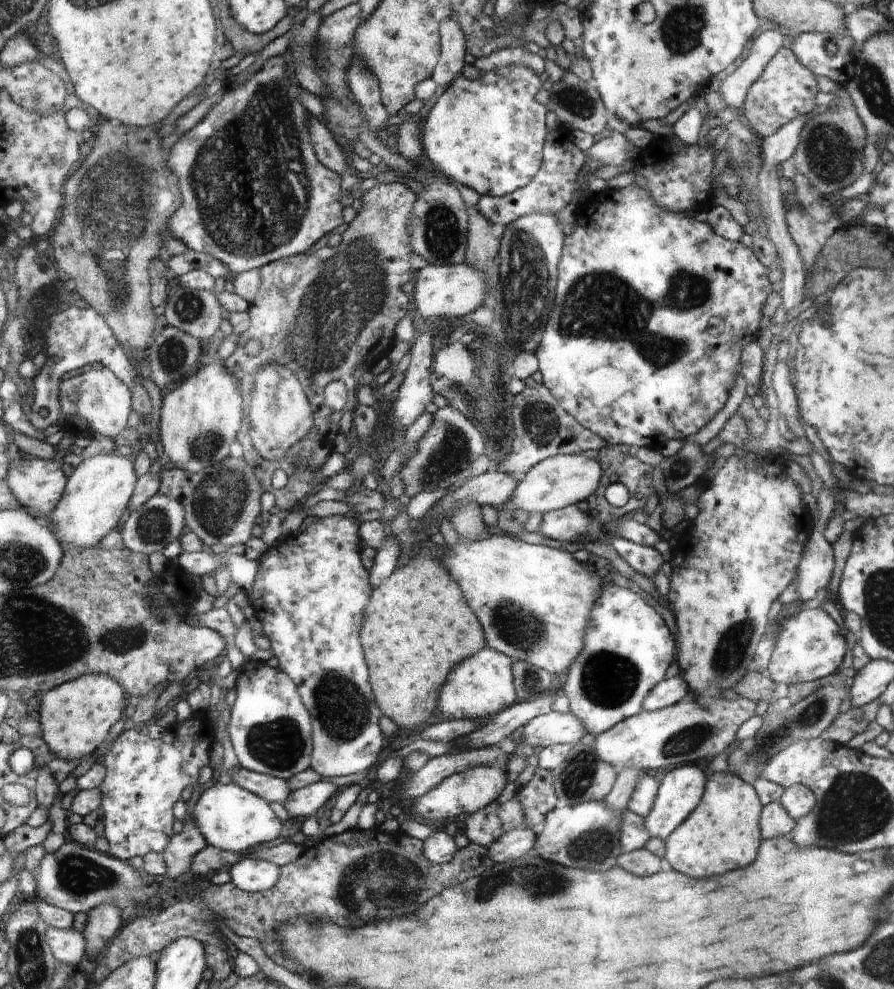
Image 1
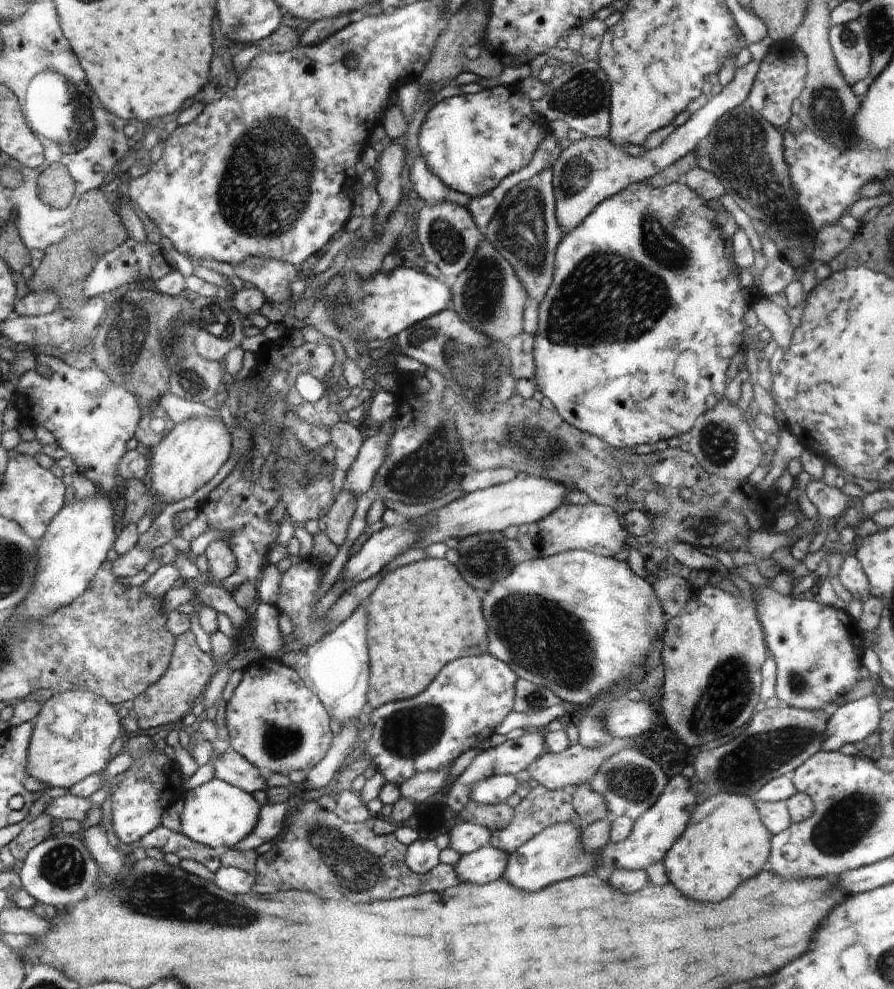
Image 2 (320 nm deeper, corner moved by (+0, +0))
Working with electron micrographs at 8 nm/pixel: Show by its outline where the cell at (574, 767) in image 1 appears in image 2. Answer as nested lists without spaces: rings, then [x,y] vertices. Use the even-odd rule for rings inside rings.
[[[588,784],[579,785],[570,792],[580,823],[587,826],[610,815],[604,798],[590,789]]]

